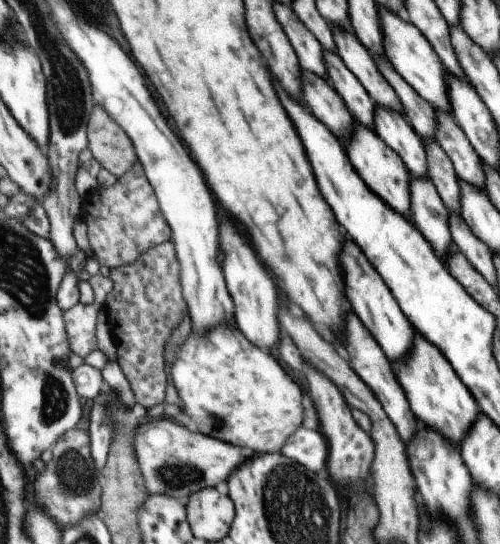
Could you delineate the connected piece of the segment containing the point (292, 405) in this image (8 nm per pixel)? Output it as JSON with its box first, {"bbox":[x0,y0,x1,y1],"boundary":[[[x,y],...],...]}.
{"bbox":[170,323,302,454],"boundary":[[[230,323],[226,326],[226,329],[222,329],[219,326],[218,328],[211,328],[202,334],[196,332],[194,335],[188,335],[184,345],[178,349],[178,359],[174,361],[174,365],[170,368],[170,377],[179,397],[178,404],[180,405],[184,422],[189,425],[194,423],[198,427],[196,431],[202,431],[207,436],[210,435],[210,437],[218,438],[220,441],[238,446],[248,454],[278,454],[285,445],[285,441],[302,423],[302,393],[300,393],[298,385],[284,373],[284,369],[278,365],[278,361],[272,355],[264,353],[262,349],[258,349],[258,346],[252,347],[246,337],[243,336],[243,333],[234,325],[230,325]]]}

